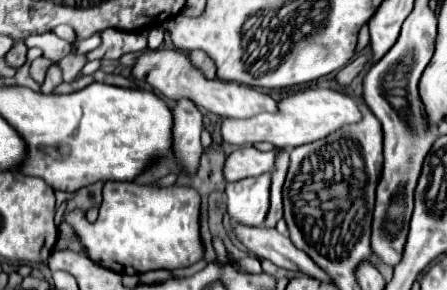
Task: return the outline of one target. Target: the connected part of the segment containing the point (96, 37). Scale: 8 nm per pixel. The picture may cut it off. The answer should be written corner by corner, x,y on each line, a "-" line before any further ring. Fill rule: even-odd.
101,32
93,34
91,38
87,38
87,40
83,40
83,42
77,42
77,44
73,42
73,44
71,44
71,50
73,50
75,54
87,54
87,52
95,50
99,44
101,44

